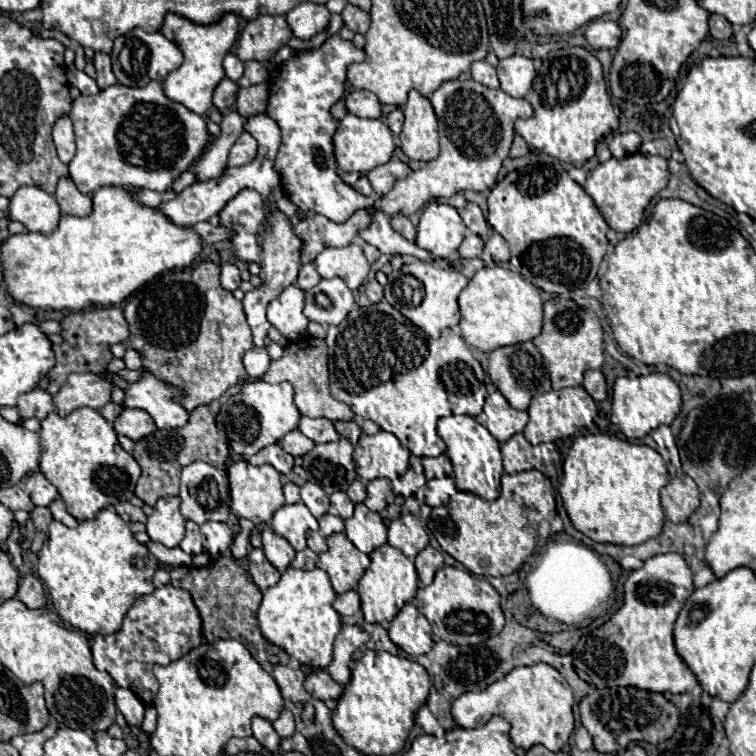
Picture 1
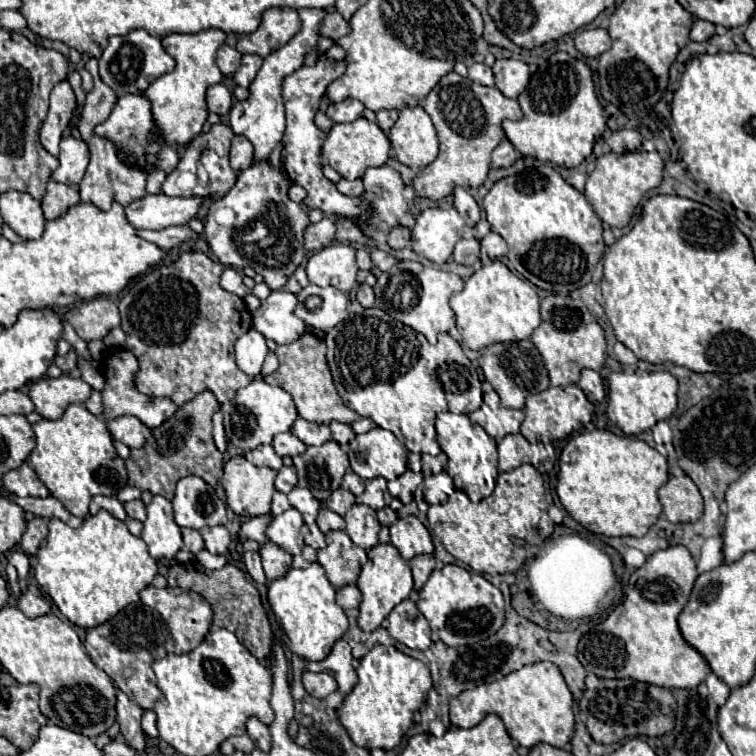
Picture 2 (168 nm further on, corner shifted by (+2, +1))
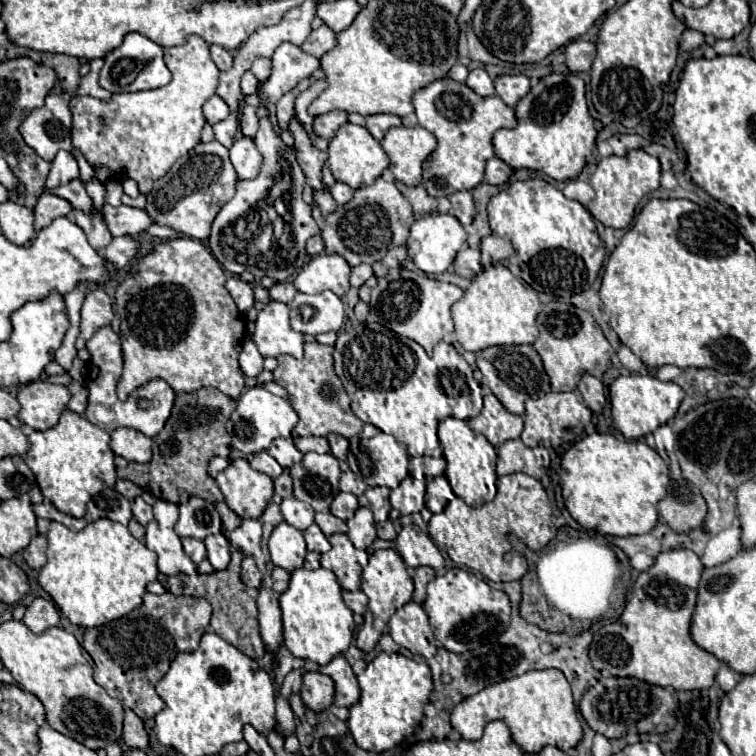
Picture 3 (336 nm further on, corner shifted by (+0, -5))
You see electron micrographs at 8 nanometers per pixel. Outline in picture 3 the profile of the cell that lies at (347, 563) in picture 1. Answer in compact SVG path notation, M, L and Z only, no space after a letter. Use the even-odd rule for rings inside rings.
M332 534L328 540L332 544L332 550L322 556L322 566L336 574L342 590L358 590L362 568L356 560L356 548L346 534Z

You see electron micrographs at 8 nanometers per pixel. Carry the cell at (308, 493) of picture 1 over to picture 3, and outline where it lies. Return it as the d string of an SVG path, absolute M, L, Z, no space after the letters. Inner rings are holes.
M294 496L286 498L280 504L280 510L282 510L282 518L288 524L292 524L294 528L298 528L298 530L306 530L314 522L314 510L312 510L312 506L308 506L306 502L300 502Z

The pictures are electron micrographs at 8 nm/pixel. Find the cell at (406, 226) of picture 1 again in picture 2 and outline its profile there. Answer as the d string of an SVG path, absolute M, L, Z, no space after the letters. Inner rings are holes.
M402 226L394 228L394 230L388 234L388 246L390 246L390 248L398 248L398 250L410 246L410 230L408 230L408 228L402 228Z

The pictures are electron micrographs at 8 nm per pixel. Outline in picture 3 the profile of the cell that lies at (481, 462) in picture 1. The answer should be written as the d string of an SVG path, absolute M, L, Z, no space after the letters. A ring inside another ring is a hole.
M446 418L438 424L438 438L440 438L440 444L442 444L442 450L444 450L444 458L448 462L446 466L446 478L454 490L454 494L458 498L462 498L468 506L482 506L484 502L490 502L494 496L496 496L496 448L482 436L482 434L476 434L468 428L466 420L458 420L458 418Z

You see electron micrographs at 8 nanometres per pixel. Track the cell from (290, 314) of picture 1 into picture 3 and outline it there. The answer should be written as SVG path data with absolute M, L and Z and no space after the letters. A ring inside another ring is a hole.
M272 300L256 318L252 340L256 342L262 356L292 354L302 358L302 334L290 326L290 308L284 302Z

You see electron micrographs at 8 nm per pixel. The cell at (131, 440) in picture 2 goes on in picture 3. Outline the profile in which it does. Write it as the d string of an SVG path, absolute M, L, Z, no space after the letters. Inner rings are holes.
M116 428L110 432L114 454L130 462L148 462L152 458L152 440L134 428Z

